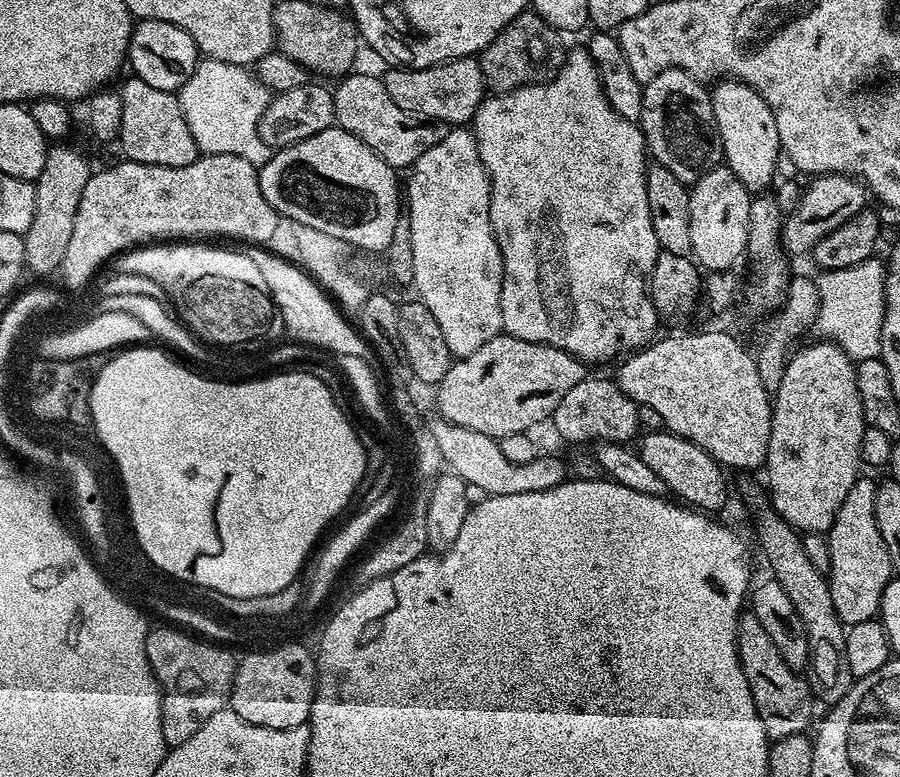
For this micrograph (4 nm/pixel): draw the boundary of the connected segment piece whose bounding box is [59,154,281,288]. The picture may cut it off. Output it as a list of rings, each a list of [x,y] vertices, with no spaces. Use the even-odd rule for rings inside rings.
[[[204,154],[190,166],[150,166],[142,162],[121,159],[113,168],[93,171],[82,190],[82,202],[78,202],[78,214],[74,218],[74,234],[70,234],[70,246],[66,246],[59,275],[64,276],[68,288],[84,288],[92,275],[121,253],[137,246],[153,242],[188,242],[192,236],[233,236],[236,240],[253,240],[256,246],[268,242],[281,217],[266,202],[260,185],[257,165],[246,162],[234,154]]]

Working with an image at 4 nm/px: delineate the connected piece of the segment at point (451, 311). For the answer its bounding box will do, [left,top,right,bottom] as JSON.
[406,126,504,358]

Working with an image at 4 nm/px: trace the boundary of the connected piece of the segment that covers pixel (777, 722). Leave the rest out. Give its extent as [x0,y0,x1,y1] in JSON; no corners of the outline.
[736,611,813,741]

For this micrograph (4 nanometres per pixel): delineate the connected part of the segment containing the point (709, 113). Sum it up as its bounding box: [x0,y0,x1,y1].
[638,68,724,186]

